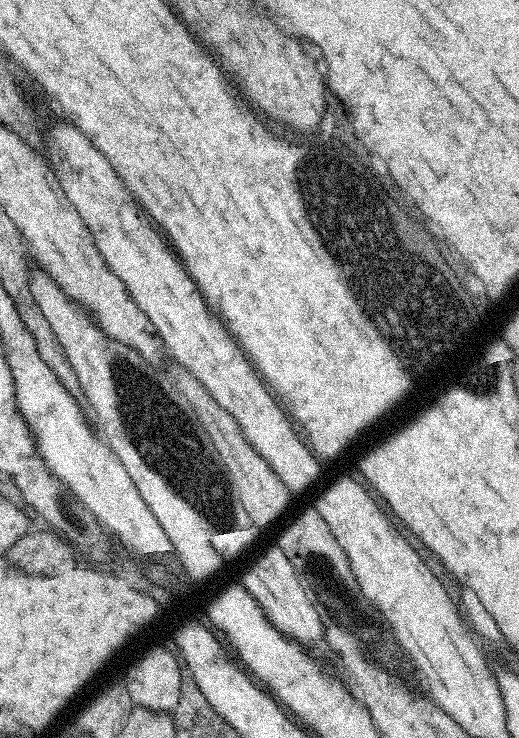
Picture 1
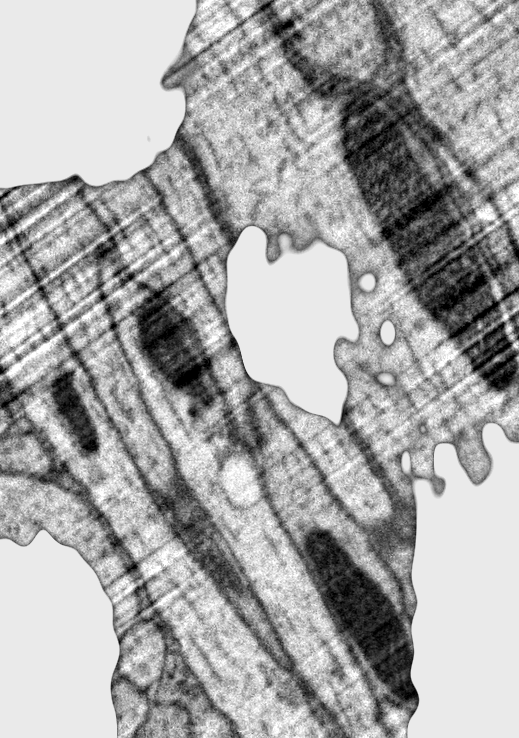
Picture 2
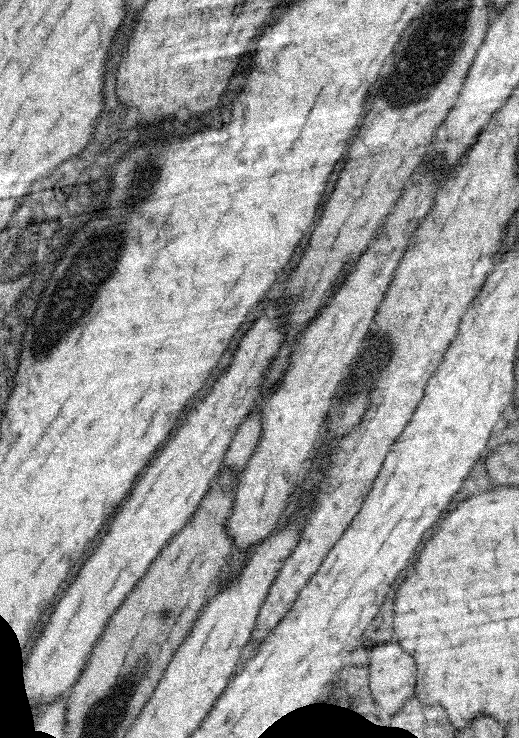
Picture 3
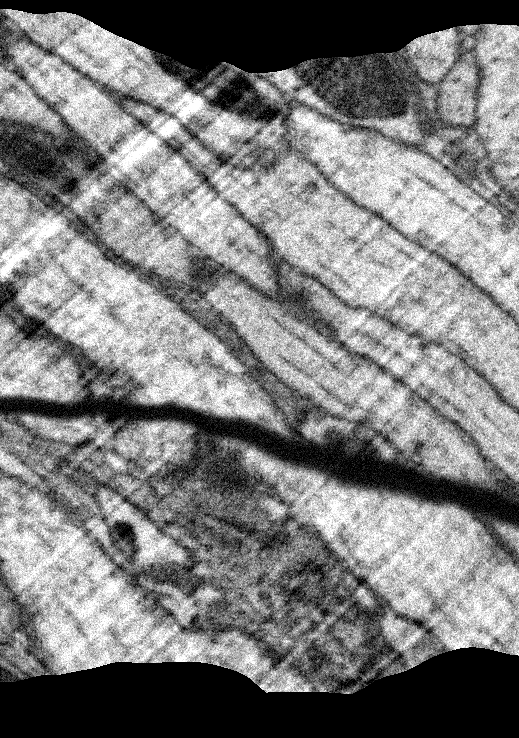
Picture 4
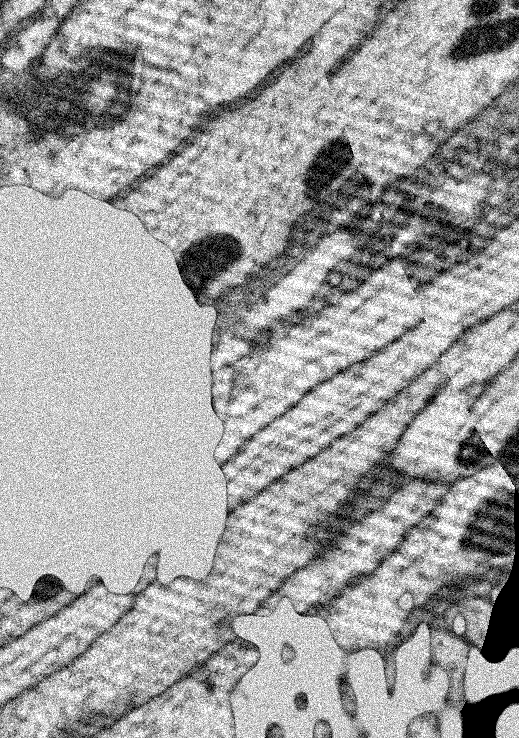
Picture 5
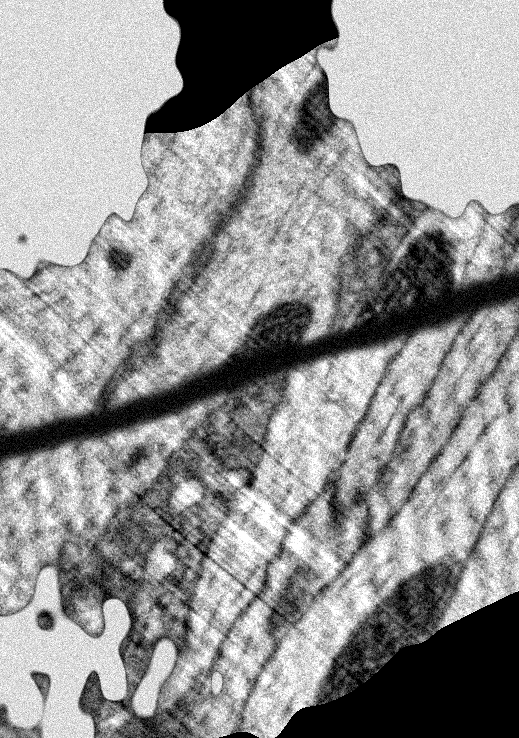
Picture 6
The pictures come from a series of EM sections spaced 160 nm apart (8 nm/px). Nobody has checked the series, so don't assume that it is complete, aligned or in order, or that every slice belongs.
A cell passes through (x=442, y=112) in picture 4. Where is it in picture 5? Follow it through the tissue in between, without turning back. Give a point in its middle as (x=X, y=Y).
(x=476, y=620)

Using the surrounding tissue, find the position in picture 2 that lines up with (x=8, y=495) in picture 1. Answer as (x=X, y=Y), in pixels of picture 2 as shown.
(x=15, y=391)

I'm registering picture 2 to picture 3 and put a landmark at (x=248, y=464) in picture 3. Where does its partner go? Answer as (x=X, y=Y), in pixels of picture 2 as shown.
(x=273, y=456)

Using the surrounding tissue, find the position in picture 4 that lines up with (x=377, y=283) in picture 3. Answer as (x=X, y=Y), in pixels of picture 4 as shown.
(x=248, y=247)

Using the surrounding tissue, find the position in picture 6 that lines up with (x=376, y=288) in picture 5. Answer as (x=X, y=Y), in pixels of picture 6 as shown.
(x=251, y=505)

